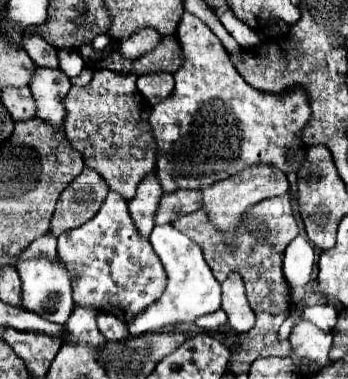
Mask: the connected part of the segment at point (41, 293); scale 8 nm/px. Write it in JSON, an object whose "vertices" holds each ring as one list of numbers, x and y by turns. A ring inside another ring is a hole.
{"vertices":[[39,256,39,258,29,258,19,262,17,272,23,282,23,308,41,314,43,318,55,322,55,324,65,324,75,308,75,302,71,298,71,284,73,276,65,262,61,258,51,260,49,256]]}

